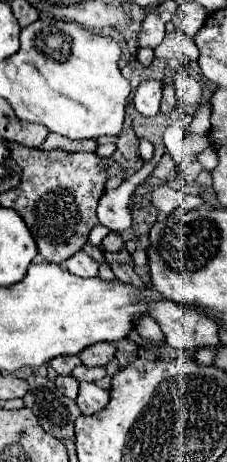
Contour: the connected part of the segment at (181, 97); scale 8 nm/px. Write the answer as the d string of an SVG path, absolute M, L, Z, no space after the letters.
M175 70L175 88L177 88L177 106L197 106L201 102L201 86L199 82L185 70Z

